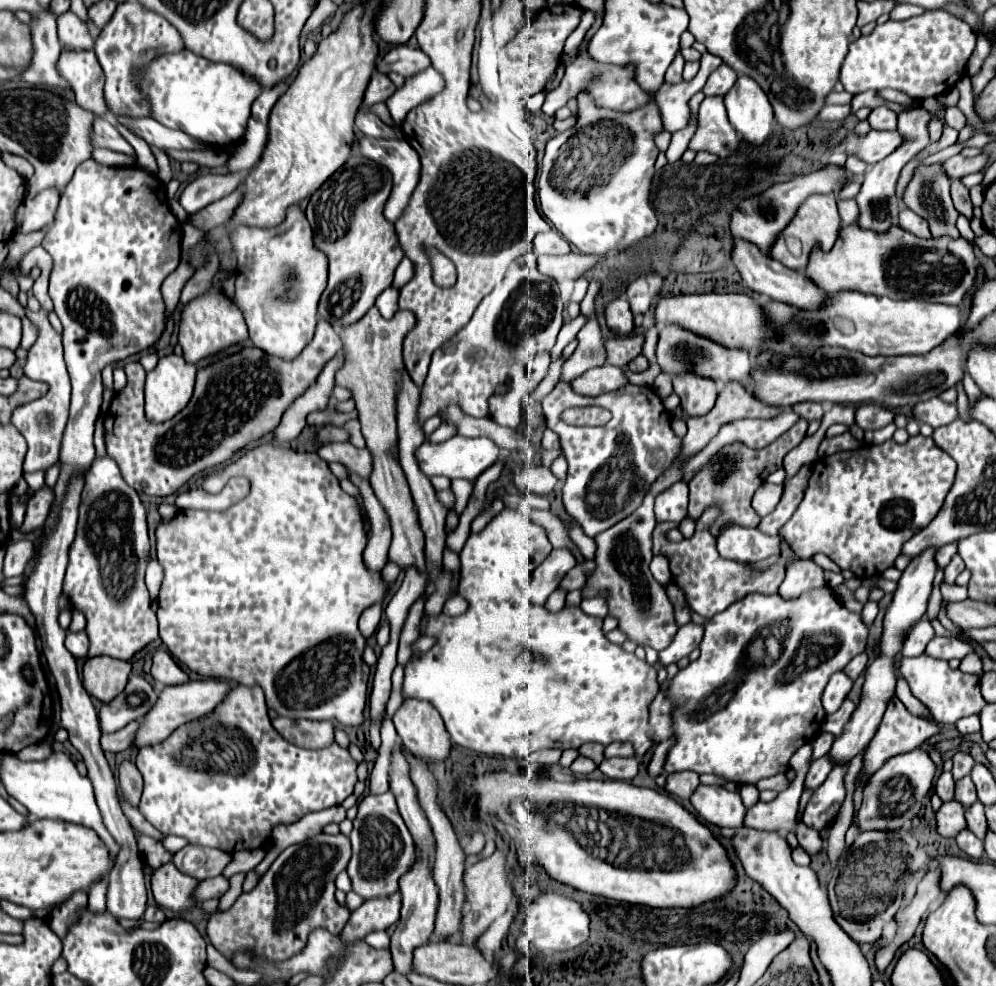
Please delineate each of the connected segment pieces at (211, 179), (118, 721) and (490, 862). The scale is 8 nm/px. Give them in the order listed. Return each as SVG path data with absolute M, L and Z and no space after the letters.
M206 173L190 181L182 195L180 195L180 205L190 213L198 213L200 209L208 207L210 203L230 195L234 189L238 189L244 181L244 173Z
M132 675L120 695L116 695L110 703L102 703L98 713L102 733L114 733L126 727L130 721L138 721L154 703L156 693L152 685L144 677Z
M496 851L492 857L472 863L464 871L464 887L466 887L466 901L468 911L464 913L462 921L462 943L464 945L476 945L480 935L490 927L490 923L496 919L496 913L502 913L508 903L512 901L512 889L508 885L506 877L506 861L500 851Z

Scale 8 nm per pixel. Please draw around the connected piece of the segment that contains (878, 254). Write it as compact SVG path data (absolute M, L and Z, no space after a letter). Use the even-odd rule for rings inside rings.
M848 225L840 227L838 239L830 251L822 251L818 245L810 251L804 275L826 293L856 289L862 293L874 293L878 297L886 295L890 299L960 305L964 295L974 287L976 259L974 247L966 239L944 239L938 247L934 247L934 239L920 239L898 225L892 225L884 233ZM926 251L936 255L932 273L920 271L920 255Z

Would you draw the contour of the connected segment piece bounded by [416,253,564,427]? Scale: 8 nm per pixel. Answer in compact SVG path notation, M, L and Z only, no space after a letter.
M532 253L518 257L494 291L482 299L470 323L434 353L428 377L420 391L420 403L416 409L418 425L422 427L426 419L448 405L458 405L472 417L488 417L488 399L494 395L496 385L506 381L506 373L510 365L514 365L520 335L526 327L532 335L542 333L542 343L538 339L538 351L550 351L556 345L558 331L564 323L562 311L564 305L556 281L536 269L536 257Z

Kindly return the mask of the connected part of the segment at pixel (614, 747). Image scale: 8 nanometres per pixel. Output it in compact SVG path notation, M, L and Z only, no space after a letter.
M612 743L606 747L606 757L636 757L632 745L628 743Z

